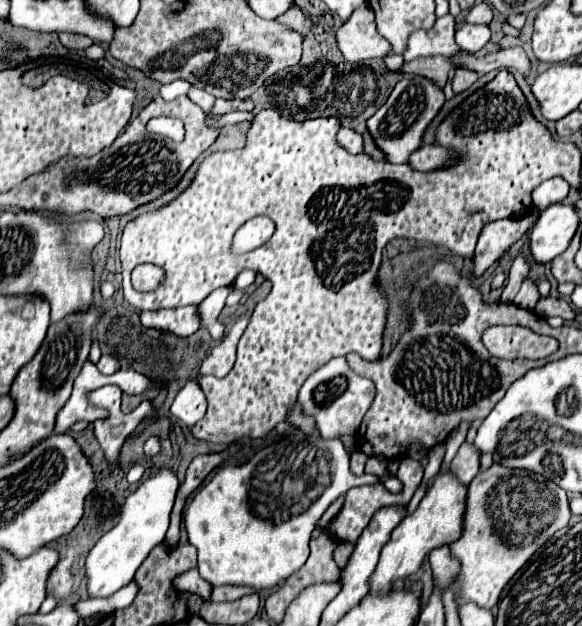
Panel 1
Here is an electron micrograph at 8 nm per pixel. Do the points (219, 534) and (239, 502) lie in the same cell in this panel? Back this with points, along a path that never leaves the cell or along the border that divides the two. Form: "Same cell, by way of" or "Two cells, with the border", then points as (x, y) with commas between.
Same cell, by way of (217, 510)

